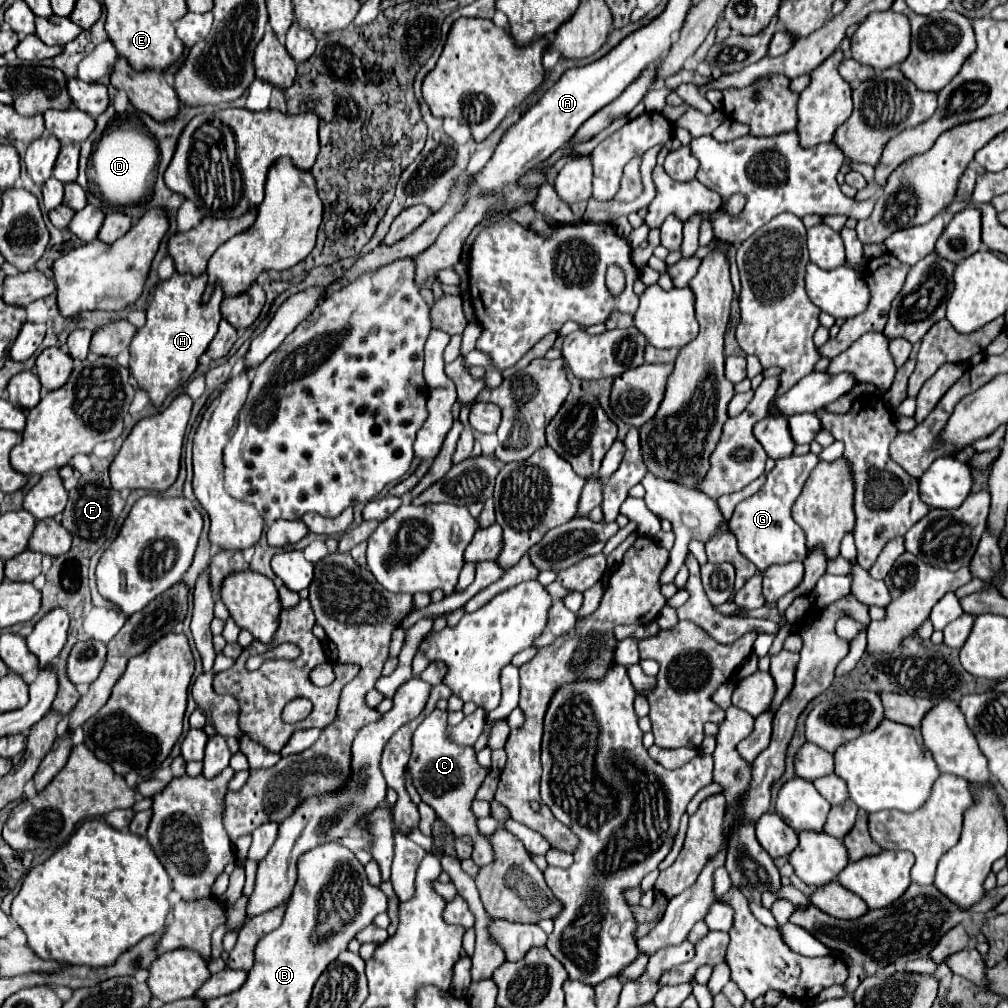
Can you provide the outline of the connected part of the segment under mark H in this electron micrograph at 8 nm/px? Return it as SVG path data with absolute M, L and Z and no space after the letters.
M172 274L170 280L160 282L154 290L154 298L146 308L146 324L134 334L130 342L130 370L140 388L150 394L150 400L160 406L164 398L182 382L186 382L198 366L198 358L212 342L220 316L222 288L216 282L208 304L202 302L202 294L208 286L208 274L198 278Z

